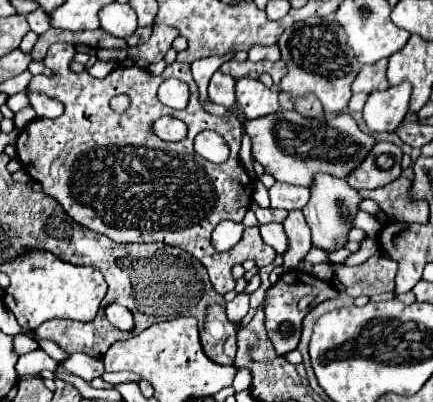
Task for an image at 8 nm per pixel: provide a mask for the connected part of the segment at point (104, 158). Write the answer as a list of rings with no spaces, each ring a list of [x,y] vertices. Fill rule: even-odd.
[[[69,43],[51,45],[43,63],[47,69],[53,69],[57,73],[57,77],[35,75],[31,79],[31,83],[27,85],[29,91],[45,93],[53,99],[59,99],[65,105],[65,113],[61,117],[33,119],[17,137],[17,155],[21,159],[21,165],[31,175],[33,181],[39,181],[43,185],[43,193],[51,195],[53,199],[59,199],[59,203],[63,205],[63,209],[67,211],[67,215],[71,219],[75,219],[77,223],[81,223],[83,227],[87,227],[91,231],[103,233],[105,237],[109,237],[117,243],[157,243],[157,241],[161,241],[167,245],[181,247],[183,251],[189,251],[193,257],[197,257],[207,267],[209,279],[211,279],[215,291],[221,295],[225,295],[227,291],[231,291],[235,287],[235,281],[231,277],[231,267],[235,263],[243,263],[247,259],[253,259],[257,263],[257,267],[265,267],[265,265],[273,263],[277,253],[273,247],[263,243],[257,227],[247,227],[243,231],[243,239],[235,247],[231,247],[231,251],[227,251],[227,253],[217,253],[211,247],[211,231],[215,229],[215,225],[223,219],[241,221],[251,203],[253,181],[251,181],[249,173],[245,171],[245,167],[239,163],[241,125],[239,125],[235,113],[231,109],[225,117],[215,117],[215,115],[207,113],[197,99],[197,85],[191,77],[191,69],[185,63],[167,65],[163,75],[157,75],[157,77],[149,75],[149,71],[145,71],[137,65],[129,65],[129,67],[117,67],[105,79],[97,79],[97,77],[89,75],[87,71],[73,73],[69,69],[69,63],[73,63],[73,57],[75,57],[73,45],[69,45]],[[167,77],[181,79],[191,89],[189,105],[183,111],[165,107],[157,99],[157,89]],[[119,93],[127,93],[131,97],[131,107],[123,115],[113,113],[109,107],[111,97],[115,97]],[[163,115],[173,115],[173,117],[179,117],[181,121],[185,121],[189,127],[187,139],[177,141],[177,143],[167,143],[167,141],[159,139],[153,133],[153,123],[155,123],[155,119],[159,119]],[[205,129],[219,133],[225,139],[225,143],[229,145],[231,153],[225,163],[215,165],[195,153],[193,137]]]

